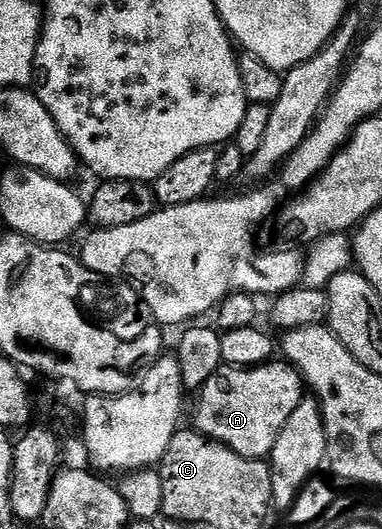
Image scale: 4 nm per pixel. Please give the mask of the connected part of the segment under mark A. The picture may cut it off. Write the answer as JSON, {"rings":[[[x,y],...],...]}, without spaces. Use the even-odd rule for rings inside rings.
{"rings":[[[267,361],[249,369],[223,366],[215,379],[204,381],[204,385],[196,392],[198,404],[194,407],[193,430],[207,439],[222,443],[229,451],[245,459],[266,459],[276,445],[276,437],[280,437],[280,429],[286,427],[288,417],[296,413],[304,398],[304,384],[298,372],[284,361],[274,362]]]}

